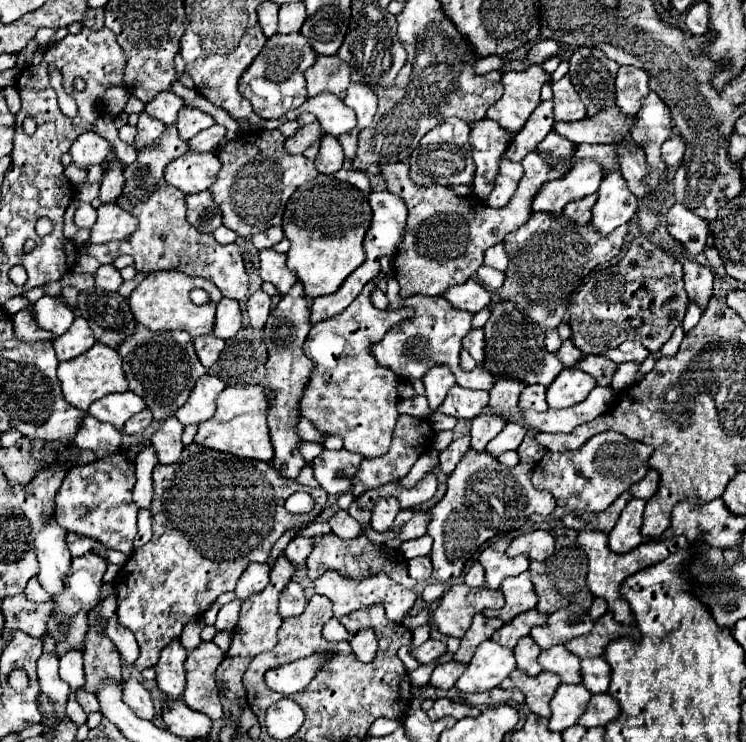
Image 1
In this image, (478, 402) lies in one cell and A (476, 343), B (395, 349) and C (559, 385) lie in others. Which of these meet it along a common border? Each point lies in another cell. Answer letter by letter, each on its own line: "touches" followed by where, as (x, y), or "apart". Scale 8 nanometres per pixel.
A: apart
B: touches (471, 388)
C: apart

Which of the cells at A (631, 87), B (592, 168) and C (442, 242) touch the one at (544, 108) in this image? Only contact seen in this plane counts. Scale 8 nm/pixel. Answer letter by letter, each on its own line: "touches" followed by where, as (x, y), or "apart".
A: apart
B: apart
C: touches (527, 154)

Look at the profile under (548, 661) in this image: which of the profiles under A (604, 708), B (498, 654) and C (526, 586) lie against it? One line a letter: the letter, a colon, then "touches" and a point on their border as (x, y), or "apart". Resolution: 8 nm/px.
A: apart
B: apart
C: apart

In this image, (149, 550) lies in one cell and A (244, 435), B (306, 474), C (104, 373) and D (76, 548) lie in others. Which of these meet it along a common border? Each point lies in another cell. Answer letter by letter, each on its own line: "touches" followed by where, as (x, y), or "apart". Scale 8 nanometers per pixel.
A: touches (230, 453)
B: touches (305, 485)
C: apart
D: apart

